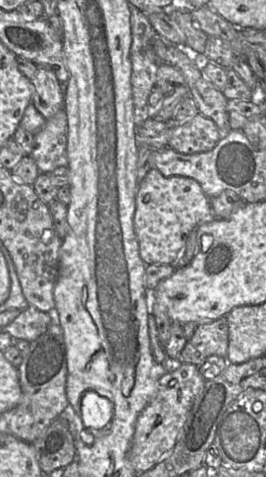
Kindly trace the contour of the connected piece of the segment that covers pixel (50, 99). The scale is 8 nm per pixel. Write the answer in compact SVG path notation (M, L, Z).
M38 66L35 77L29 80L33 86L33 105L45 119L51 118L64 108L61 83L53 71Z

